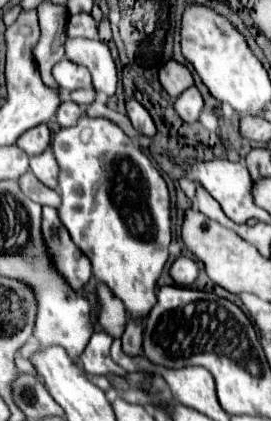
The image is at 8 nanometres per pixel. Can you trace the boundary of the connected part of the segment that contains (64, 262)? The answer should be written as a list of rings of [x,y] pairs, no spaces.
[[[44,207],[42,211],[42,233],[48,251],[54,255],[58,271],[68,279],[68,283],[78,291],[90,279],[90,259],[74,245],[68,231],[58,219],[56,209]]]

